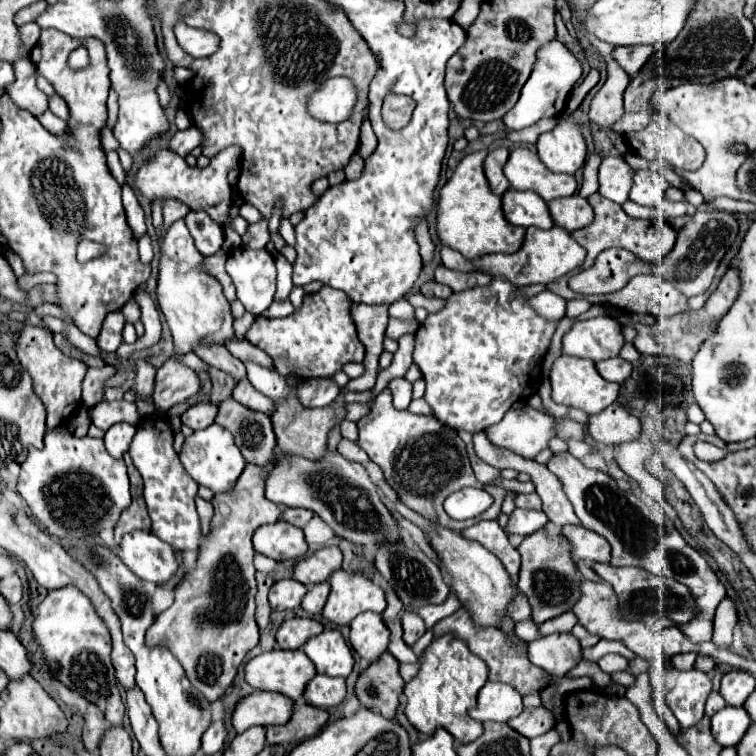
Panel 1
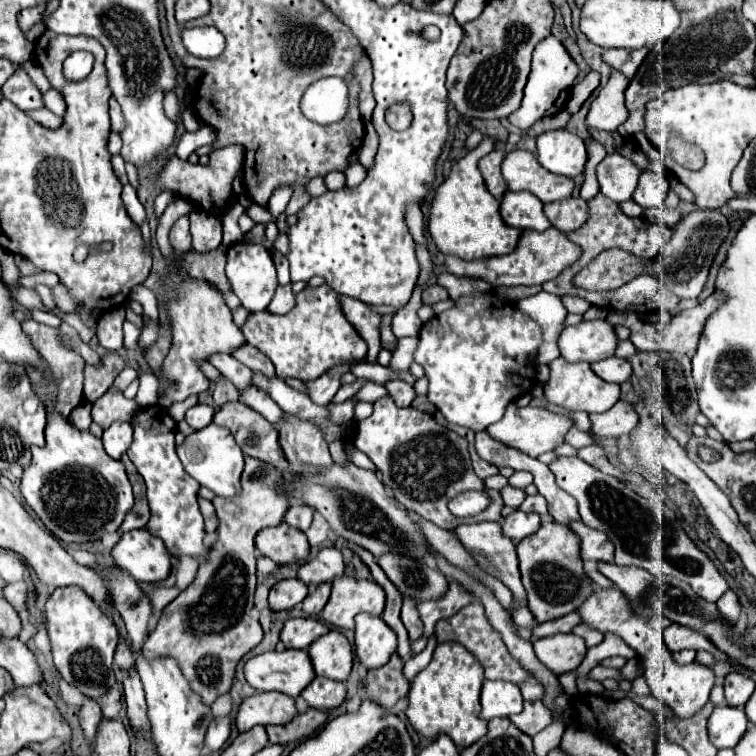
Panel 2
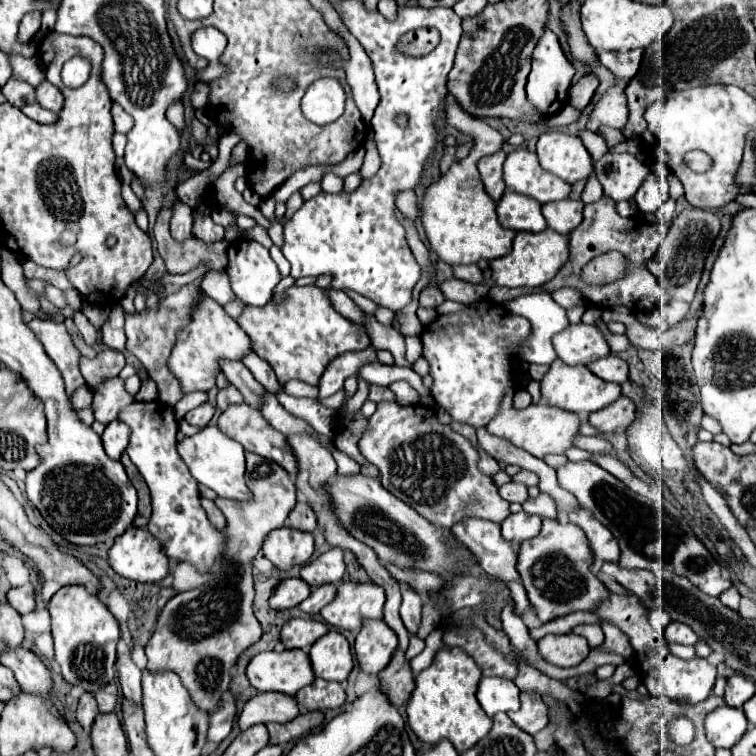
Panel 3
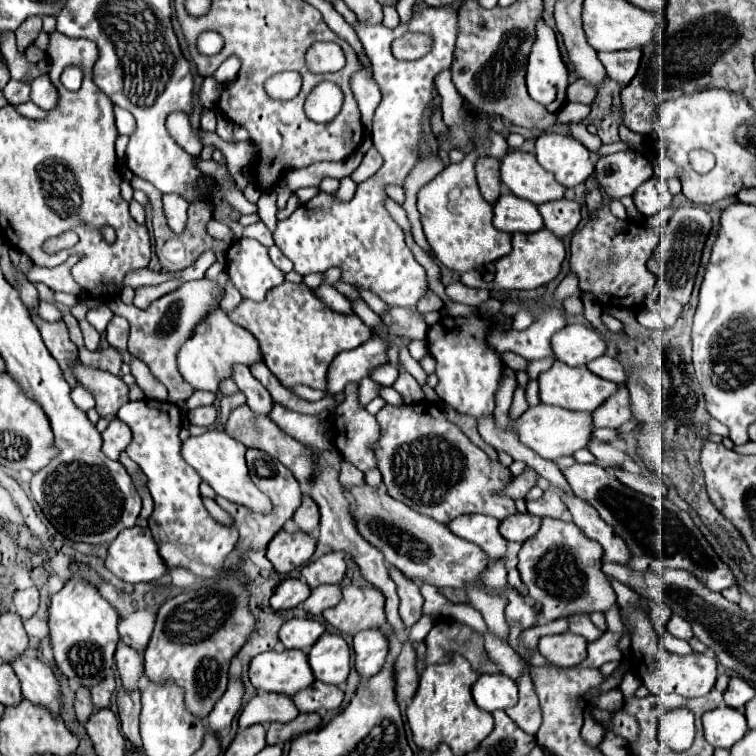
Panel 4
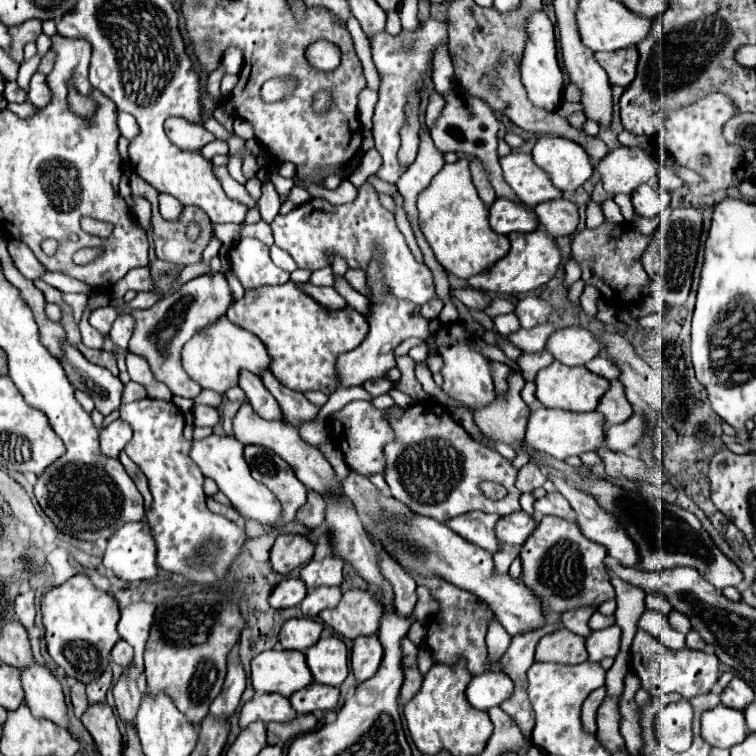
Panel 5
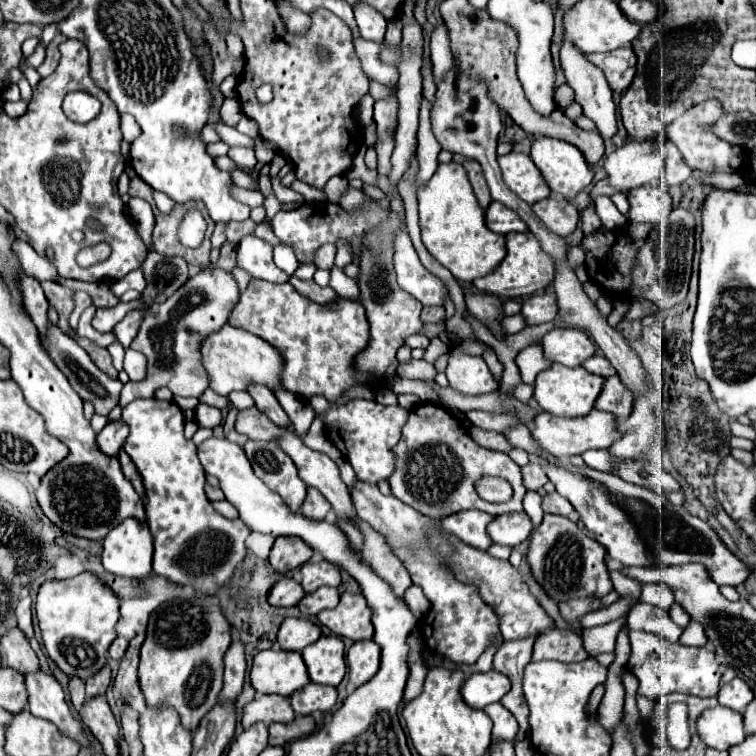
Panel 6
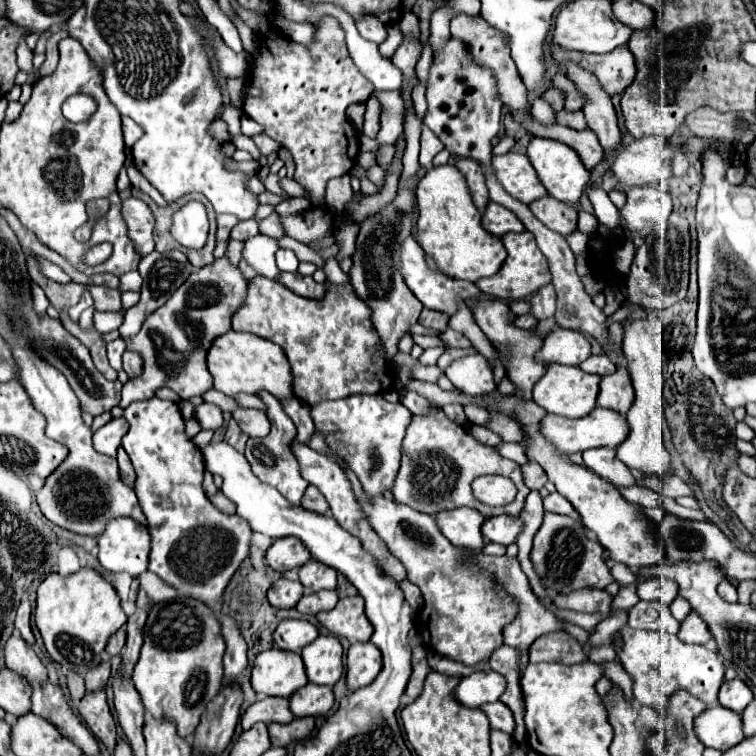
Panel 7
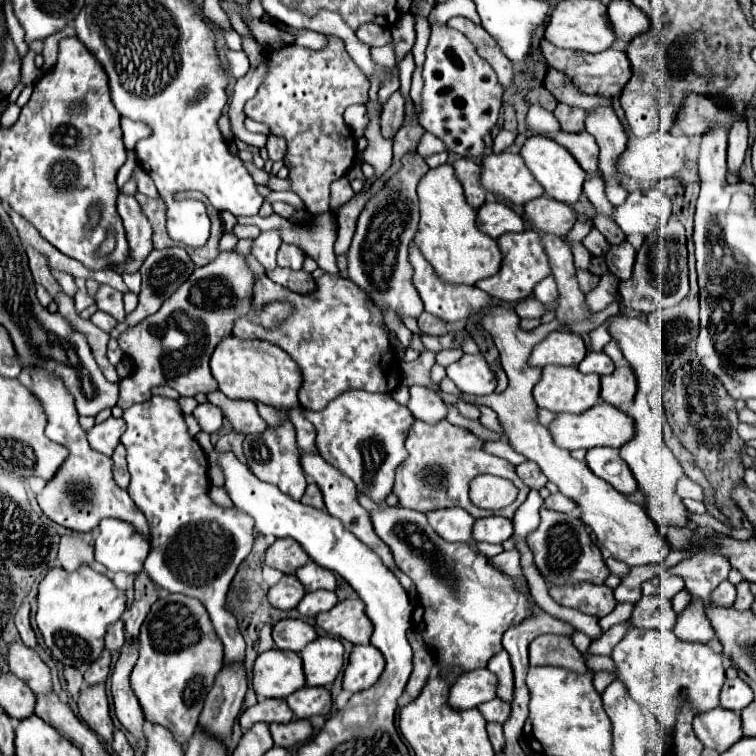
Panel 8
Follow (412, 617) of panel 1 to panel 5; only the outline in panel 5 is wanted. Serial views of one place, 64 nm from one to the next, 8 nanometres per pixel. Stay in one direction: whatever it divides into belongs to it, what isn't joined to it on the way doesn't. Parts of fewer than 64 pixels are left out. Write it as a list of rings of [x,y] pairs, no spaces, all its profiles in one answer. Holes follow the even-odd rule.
[[[376,544],[376,548],[378,548],[378,568],[380,568],[380,574],[392,584],[396,610],[402,616],[412,618],[412,610],[416,604],[414,578],[408,576],[408,572],[404,572],[404,568],[400,568],[400,564],[396,564],[396,560],[392,560],[392,556],[388,556],[388,552],[384,552],[384,548],[380,548],[380,544]]]

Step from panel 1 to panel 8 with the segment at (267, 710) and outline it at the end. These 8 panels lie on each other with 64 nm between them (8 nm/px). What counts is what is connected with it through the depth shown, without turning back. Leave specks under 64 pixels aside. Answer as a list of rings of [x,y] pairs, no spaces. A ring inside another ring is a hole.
[[[262,698],[254,706],[250,706],[242,712],[240,726],[244,730],[248,730],[256,722],[272,724],[272,722],[290,722],[292,718],[294,718],[294,714],[288,708],[286,700],[282,700],[282,698]]]

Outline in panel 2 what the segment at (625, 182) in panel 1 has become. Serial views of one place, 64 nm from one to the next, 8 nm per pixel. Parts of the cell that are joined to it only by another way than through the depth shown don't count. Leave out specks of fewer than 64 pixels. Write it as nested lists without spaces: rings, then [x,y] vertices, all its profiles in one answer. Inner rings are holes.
[[[614,152],[608,154],[598,166],[598,182],[600,182],[600,192],[614,202],[624,202],[632,198],[632,192],[636,190],[638,178],[640,178],[640,168],[626,156]]]

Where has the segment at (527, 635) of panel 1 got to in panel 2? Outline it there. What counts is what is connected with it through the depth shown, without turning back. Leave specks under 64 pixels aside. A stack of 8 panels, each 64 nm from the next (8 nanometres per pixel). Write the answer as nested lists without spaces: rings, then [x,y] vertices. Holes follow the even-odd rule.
[[[527,606],[518,607],[512,617],[517,625],[531,630],[530,626],[534,620],[534,617]]]

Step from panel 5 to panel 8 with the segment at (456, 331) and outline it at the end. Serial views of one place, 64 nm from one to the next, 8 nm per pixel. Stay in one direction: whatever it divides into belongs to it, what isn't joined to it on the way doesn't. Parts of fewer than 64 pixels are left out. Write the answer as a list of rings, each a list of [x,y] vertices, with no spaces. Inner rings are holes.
[[[479,353],[464,354],[458,362],[446,368],[448,378],[464,392],[472,396],[488,396],[496,388],[494,372],[490,370],[488,362]]]

